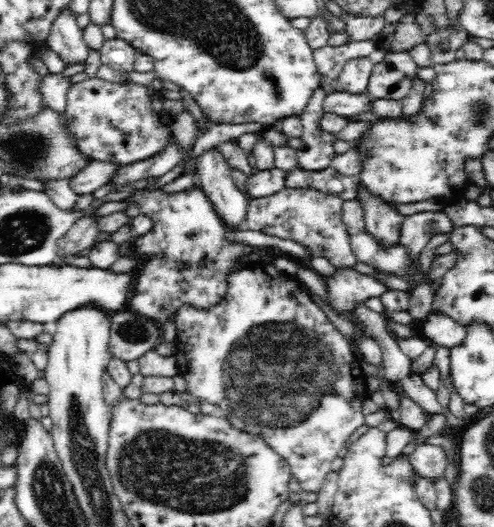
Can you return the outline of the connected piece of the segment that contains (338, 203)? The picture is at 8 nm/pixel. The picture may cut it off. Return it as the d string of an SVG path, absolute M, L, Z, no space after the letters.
M283 187L275 194L248 201L248 211L239 228L260 230L263 234L289 238L309 248L312 251L312 258L324 256L336 269L354 269L358 260L353 254L349 235L341 218L343 201L342 198L333 196L331 192Z

